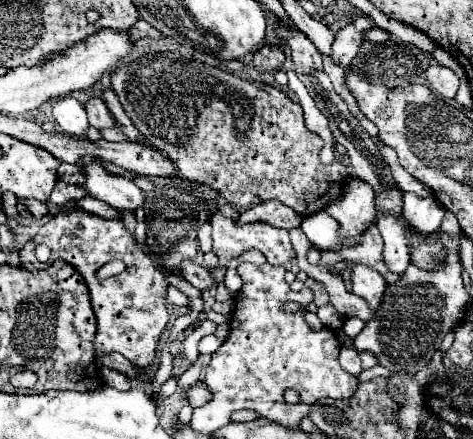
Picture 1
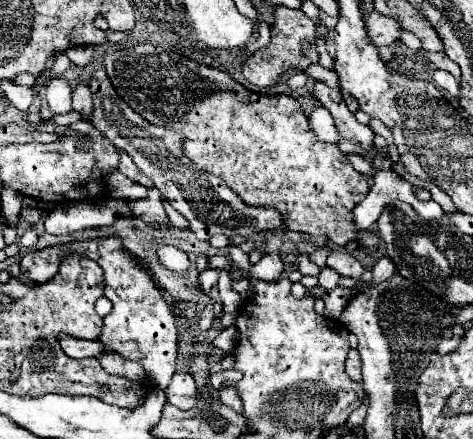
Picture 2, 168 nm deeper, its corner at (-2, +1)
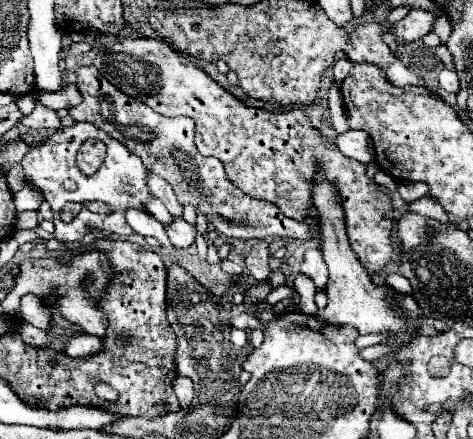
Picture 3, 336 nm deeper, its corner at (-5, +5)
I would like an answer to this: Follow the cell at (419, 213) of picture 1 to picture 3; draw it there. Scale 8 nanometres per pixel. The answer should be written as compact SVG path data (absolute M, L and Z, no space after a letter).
M311 248L305 252L303 264L301 264L301 274L309 276L313 280L313 284L317 286L317 290L325 290L327 286L327 264L323 262L323 256L317 248Z

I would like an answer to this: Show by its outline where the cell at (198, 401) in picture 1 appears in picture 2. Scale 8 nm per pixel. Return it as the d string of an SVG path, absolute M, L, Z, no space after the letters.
M174 374L170 386L166 388L166 398L180 410L190 410L198 404L198 388L192 374Z

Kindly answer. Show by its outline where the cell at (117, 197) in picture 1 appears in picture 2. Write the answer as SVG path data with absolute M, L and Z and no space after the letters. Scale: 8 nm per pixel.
M148 188L148 196L146 198L138 198L138 200L126 200L128 208L132 210L132 214L140 220L144 220L146 224L158 222L158 224L170 224L168 216L164 212L162 206L162 194L156 188Z

